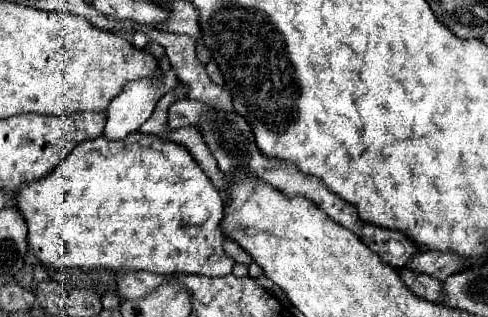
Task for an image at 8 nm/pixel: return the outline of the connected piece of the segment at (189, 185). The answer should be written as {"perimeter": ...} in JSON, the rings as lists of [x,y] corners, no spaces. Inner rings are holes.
{"perimeter":[[[131,132],[123,140],[107,140],[105,136],[99,136],[95,140],[87,140],[79,146],[73,148],[73,152],[43,180],[35,184],[25,184],[19,194],[17,194],[17,208],[23,214],[27,226],[29,226],[29,246],[33,248],[35,256],[45,264],[53,268],[69,268],[69,266],[79,266],[79,268],[105,268],[113,272],[127,272],[127,270],[147,270],[153,274],[199,274],[199,276],[209,276],[209,278],[219,278],[227,276],[233,270],[233,260],[223,252],[223,232],[221,232],[221,220],[223,220],[223,198],[219,196],[217,188],[211,184],[209,176],[199,168],[195,158],[187,152],[177,142],[171,142],[161,136],[153,134],[143,134],[143,132]]]}

